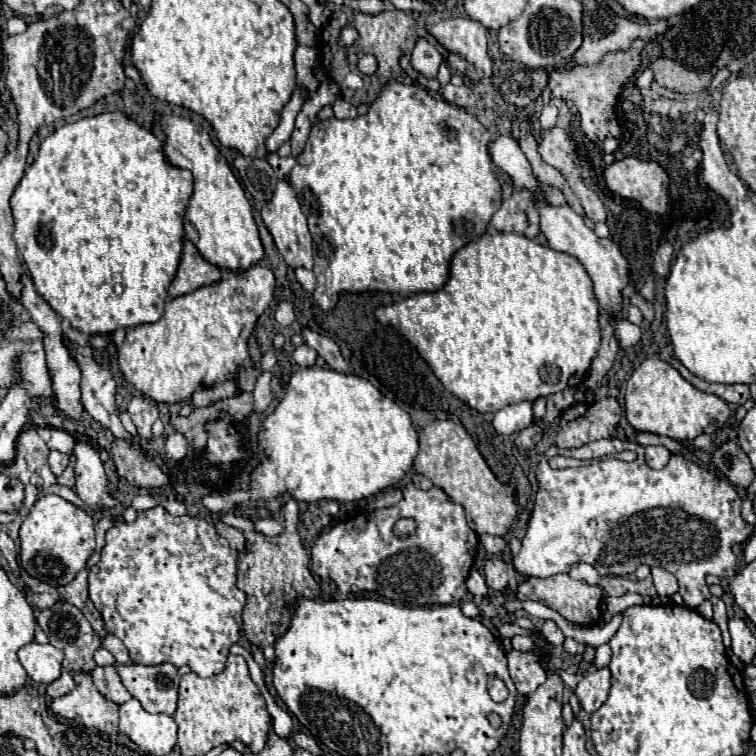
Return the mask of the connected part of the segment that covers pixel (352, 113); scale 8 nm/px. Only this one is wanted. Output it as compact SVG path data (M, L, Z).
M338 99L332 107L334 107L334 115L336 115L338 119L350 119L350 117L356 117L356 107L350 105L350 103L346 103L344 99Z

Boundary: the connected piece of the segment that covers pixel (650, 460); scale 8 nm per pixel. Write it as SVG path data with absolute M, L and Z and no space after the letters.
M662 445L646 447L646 463L648 463L648 467L662 469L668 463L668 459L670 459L670 451L666 447L662 447Z

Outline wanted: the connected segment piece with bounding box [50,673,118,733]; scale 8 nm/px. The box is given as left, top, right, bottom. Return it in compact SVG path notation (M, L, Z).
M90 673L74 675L74 691L56 697L52 701L52 711L58 717L72 721L82 721L86 727L96 727L104 733L118 731L118 705L106 701L94 687Z

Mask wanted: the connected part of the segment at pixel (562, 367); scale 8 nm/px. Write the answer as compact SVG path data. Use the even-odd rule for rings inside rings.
M484 233L480 239L470 241L462 249L458 249L450 261L450 279L448 283L432 293L416 293L412 297L406 297L398 303L392 303L388 307L378 307L374 311L376 319L382 325L392 325L398 329L420 353L420 357L430 365L434 375L442 381L442 385L454 393L460 401L476 409L478 413L496 413L506 405L520 403L520 401L536 401L538 397L548 397L552 393L564 391L568 387L576 387L584 381L586 371L590 367L590 361L594 359L598 347L600 347L600 311L598 311L598 301L592 289L592 279L588 277L586 269L578 259L574 259L568 253L558 253L550 247L544 247L536 243L534 239L528 239L518 233Z

